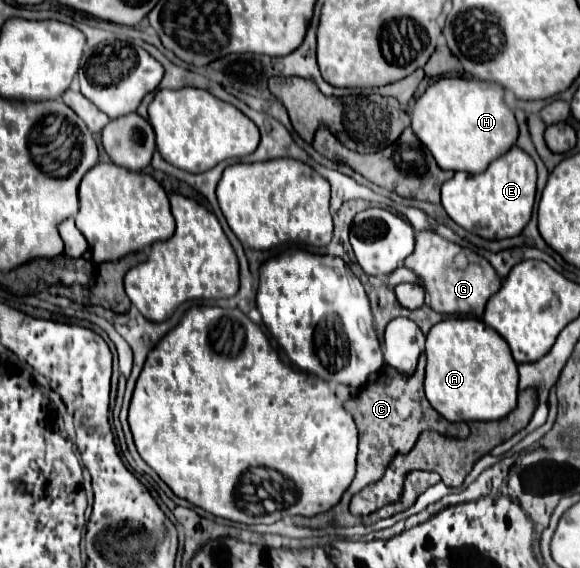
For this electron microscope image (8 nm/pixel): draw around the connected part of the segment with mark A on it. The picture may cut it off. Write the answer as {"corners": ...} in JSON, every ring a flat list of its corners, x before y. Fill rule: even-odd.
{"corners":[[441,320,427,334,425,354,425,396,449,422,499,420,517,404,517,364,505,340,481,320]]}

